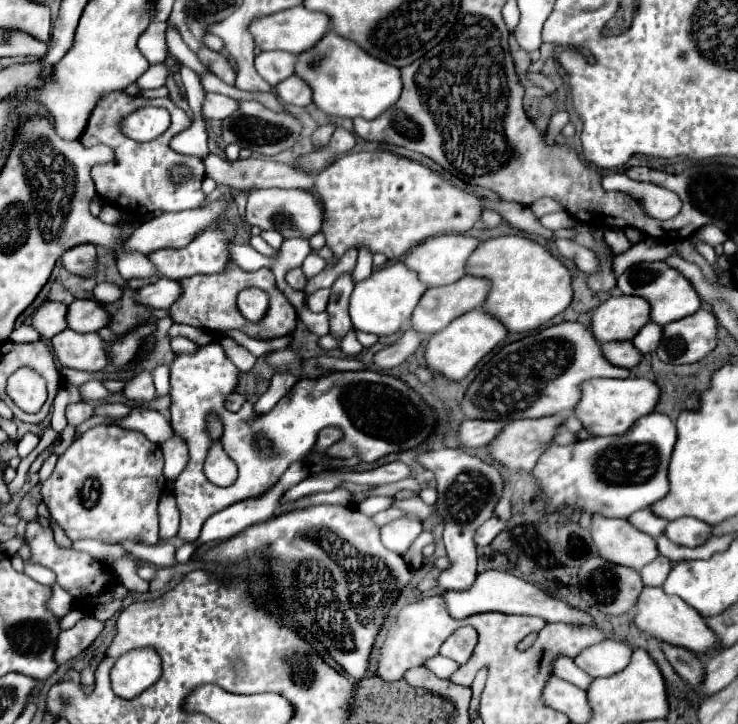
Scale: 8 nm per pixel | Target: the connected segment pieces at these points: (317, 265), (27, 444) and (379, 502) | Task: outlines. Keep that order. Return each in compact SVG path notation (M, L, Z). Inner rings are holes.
M307 255L307 259L303 261L303 265L301 265L301 269L303 269L303 273L305 273L305 277L315 277L319 271L323 271L325 269L325 261L321 259L321 257L317 257L317 255Z
M25 433L25 435L21 437L21 441L17 443L19 457L21 457L21 459L23 459L23 457L27 457L27 455L37 447L37 443L39 443L39 437L37 437L35 433Z
M369 497L367 501L359 503L359 511L363 511L365 515L375 515L387 507L391 507L395 499L393 497Z

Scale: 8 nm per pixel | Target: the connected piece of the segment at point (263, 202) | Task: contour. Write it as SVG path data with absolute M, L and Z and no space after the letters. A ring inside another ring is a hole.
M257 189L247 199L247 223L259 229L277 229L285 239L309 239L321 231L323 209L319 199L305 189Z

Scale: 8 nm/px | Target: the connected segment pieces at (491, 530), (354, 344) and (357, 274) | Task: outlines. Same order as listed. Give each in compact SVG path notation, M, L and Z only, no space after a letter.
M491 517L489 521L485 521L485 523L479 527L479 531L477 531L477 535L475 535L477 545L489 545L503 529L505 529L505 521L501 521L501 519L497 519L497 517Z
M351 329L351 331L341 339L341 351L343 351L345 355L353 357L353 355L359 355L361 349L363 349L363 345L355 339L355 329Z
M359 249L359 261L357 261L357 267L353 269L355 283L359 283L359 281L363 281L371 275L371 271L373 271L371 269L371 259L373 259L373 255L367 249Z

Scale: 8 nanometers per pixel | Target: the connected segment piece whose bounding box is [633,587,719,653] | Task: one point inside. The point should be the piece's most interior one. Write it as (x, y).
(667, 617)

